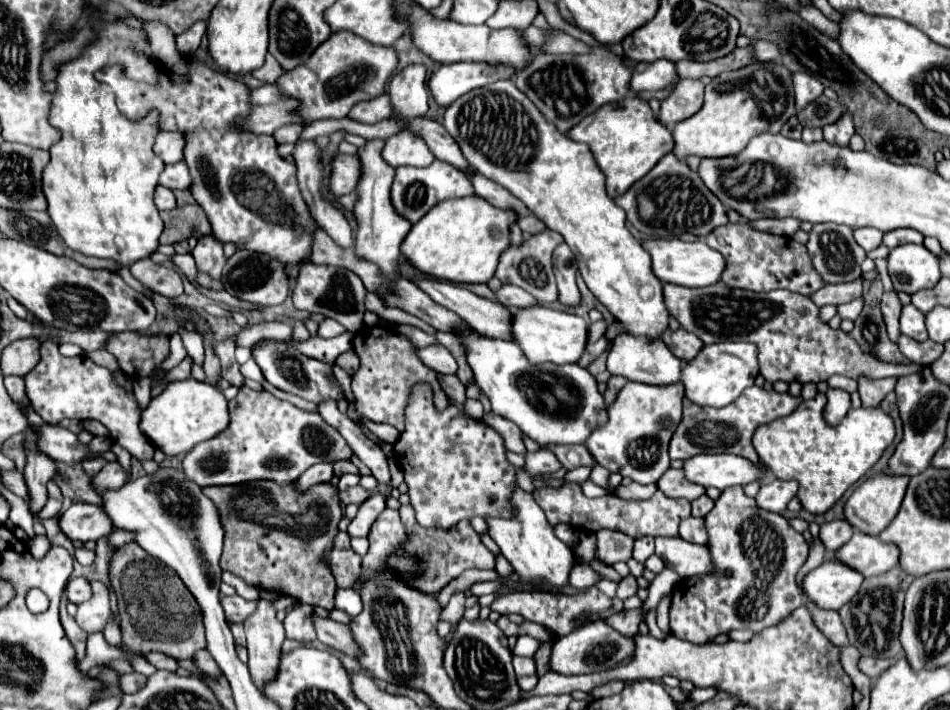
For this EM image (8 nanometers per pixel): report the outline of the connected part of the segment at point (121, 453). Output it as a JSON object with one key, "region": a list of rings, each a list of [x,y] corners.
{"region":[[[113,444],[111,449],[110,449],[116,456],[117,456],[117,461],[123,466],[123,468],[128,472],[128,481],[131,480],[131,455],[130,453],[122,448],[118,444]]]}

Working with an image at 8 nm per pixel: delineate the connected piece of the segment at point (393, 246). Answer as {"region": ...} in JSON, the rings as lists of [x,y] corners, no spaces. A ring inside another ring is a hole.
{"region":[[[370,140],[366,142],[364,148],[358,150],[358,156],[362,160],[362,178],[360,184],[356,188],[360,200],[354,208],[356,220],[358,220],[358,238],[356,238],[356,252],[358,256],[378,264],[382,268],[384,274],[388,274],[390,278],[398,278],[400,274],[396,272],[398,266],[398,258],[400,258],[400,244],[406,238],[406,234],[410,232],[410,222],[404,220],[402,216],[396,214],[392,202],[390,202],[390,186],[392,186],[392,178],[394,178],[394,168],[386,166],[386,162],[382,162],[382,140]]]}

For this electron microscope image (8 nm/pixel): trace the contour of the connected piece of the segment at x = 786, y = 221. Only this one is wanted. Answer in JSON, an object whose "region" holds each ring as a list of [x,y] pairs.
{"region":[[[762,218],[762,220],[750,222],[750,226],[754,226],[754,230],[762,230],[762,232],[790,238],[798,230],[800,222],[794,218]]]}

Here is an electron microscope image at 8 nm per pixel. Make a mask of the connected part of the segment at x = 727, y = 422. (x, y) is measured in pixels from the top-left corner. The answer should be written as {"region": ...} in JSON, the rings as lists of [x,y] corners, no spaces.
{"region":[[[752,386],[746,388],[734,404],[728,404],[724,408],[708,408],[708,406],[694,406],[688,398],[684,398],[682,406],[682,422],[678,424],[672,442],[670,442],[670,458],[672,460],[686,460],[698,454],[738,454],[754,464],[758,464],[758,454],[752,448],[752,434],[758,426],[768,424],[776,418],[782,418],[790,414],[802,398],[792,398],[790,394],[778,394],[778,392],[766,392],[764,388]]]}

